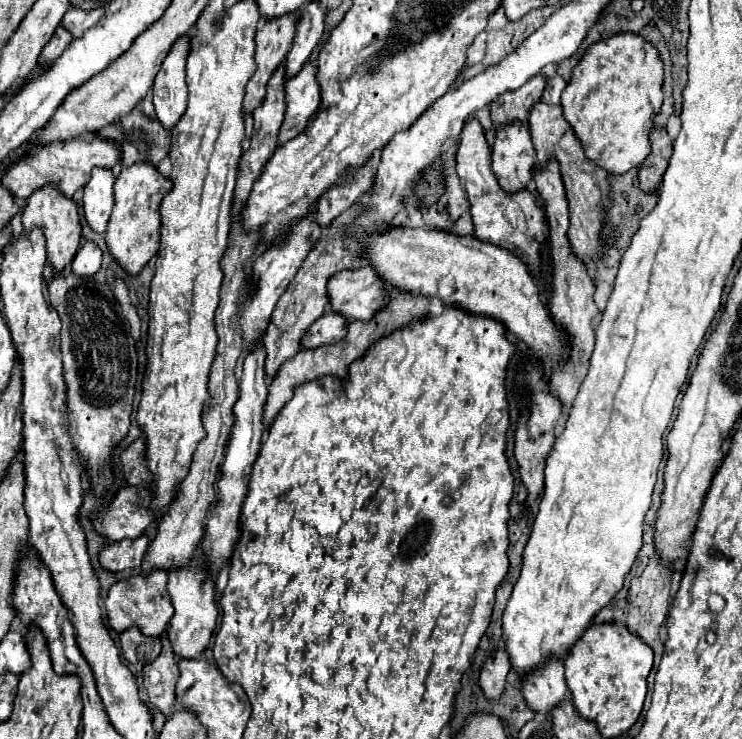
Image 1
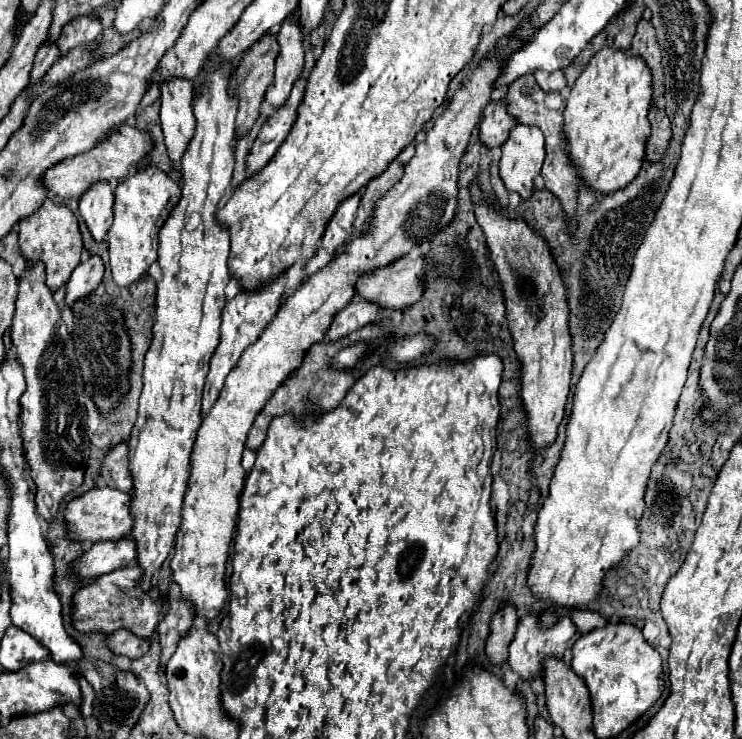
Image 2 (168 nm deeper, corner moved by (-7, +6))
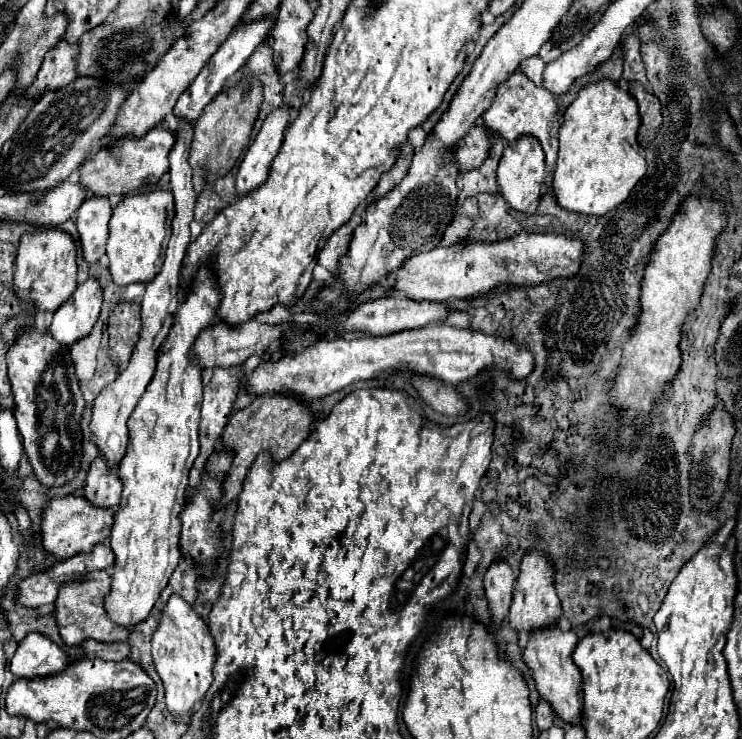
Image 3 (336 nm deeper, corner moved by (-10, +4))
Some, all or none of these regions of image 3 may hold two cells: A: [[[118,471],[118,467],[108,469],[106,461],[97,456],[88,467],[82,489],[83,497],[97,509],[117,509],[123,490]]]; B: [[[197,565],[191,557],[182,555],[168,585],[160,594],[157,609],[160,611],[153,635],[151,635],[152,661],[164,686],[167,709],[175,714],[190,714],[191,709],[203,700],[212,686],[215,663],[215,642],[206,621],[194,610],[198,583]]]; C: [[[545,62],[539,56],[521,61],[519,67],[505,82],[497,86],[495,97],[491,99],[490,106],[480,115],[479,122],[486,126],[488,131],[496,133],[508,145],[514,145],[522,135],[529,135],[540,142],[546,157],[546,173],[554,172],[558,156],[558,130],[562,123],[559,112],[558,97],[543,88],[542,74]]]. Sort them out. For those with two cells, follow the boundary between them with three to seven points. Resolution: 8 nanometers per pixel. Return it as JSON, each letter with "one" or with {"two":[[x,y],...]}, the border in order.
{"A":"one","B":{"two":[[160,602],[165,602],[173,593],[177,593],[192,605]]},"C":{"two":[[517,69],[520,69],[534,83],[541,85]]}}

